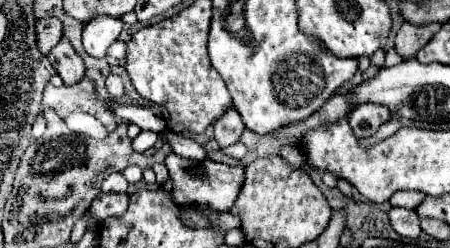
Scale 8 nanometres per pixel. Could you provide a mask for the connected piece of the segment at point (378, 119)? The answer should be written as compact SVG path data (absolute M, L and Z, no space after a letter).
M374 104L358 106L348 118L356 138L372 136L388 120L390 120L390 110L386 110L384 106L374 106Z

